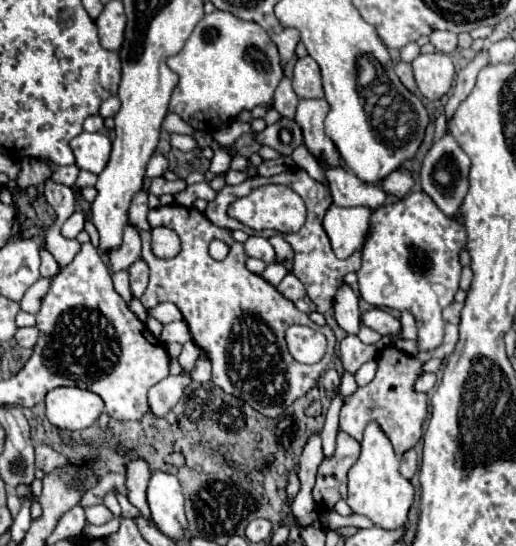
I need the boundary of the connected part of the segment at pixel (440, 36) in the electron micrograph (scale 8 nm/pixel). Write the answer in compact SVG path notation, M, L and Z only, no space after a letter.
M434 31L430 35L430 43L442 51L442 53L452 53L458 45L458 39L456 39L456 33L450 33L450 31Z

